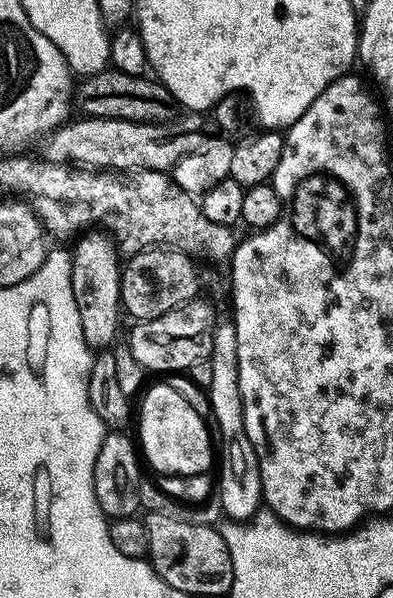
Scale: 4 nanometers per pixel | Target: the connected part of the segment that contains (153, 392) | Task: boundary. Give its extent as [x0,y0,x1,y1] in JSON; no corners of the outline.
[138,383,214,475]

